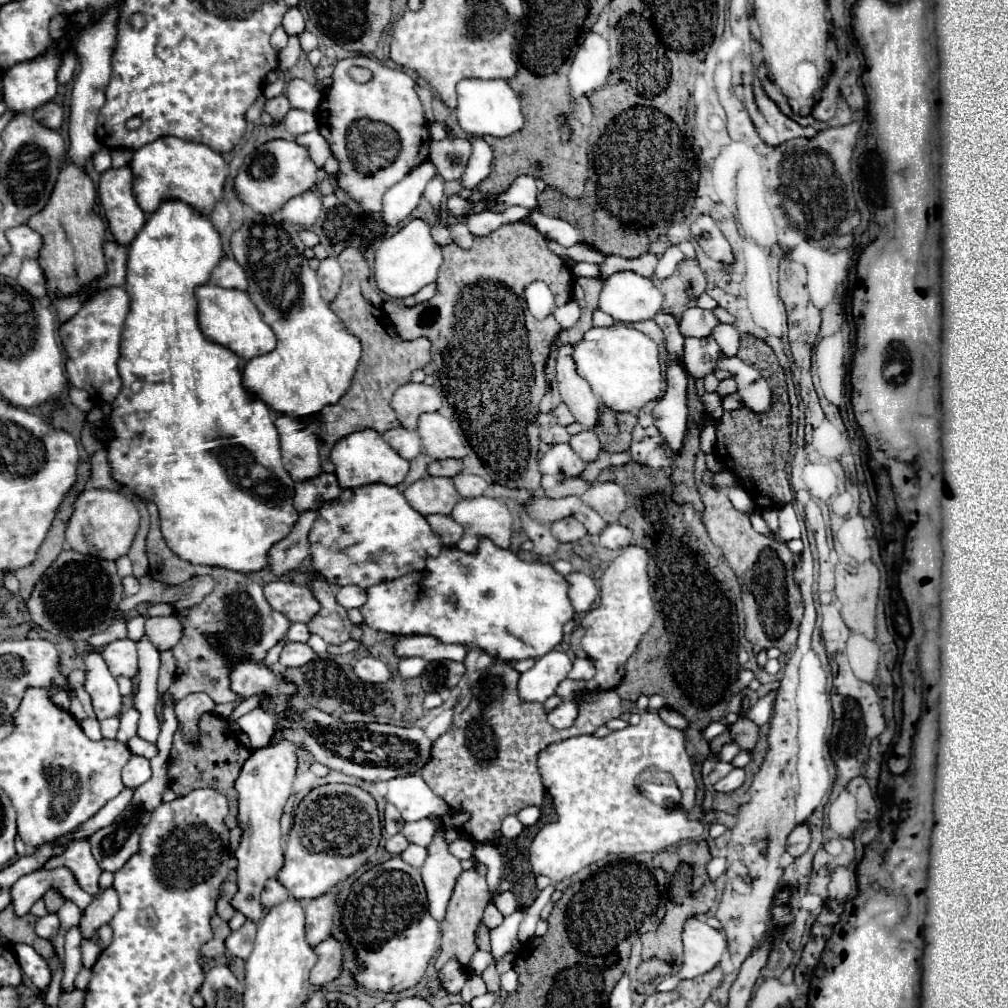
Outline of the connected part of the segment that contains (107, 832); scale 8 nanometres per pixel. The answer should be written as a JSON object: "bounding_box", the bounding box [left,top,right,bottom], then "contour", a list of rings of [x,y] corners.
{"bounding_box":[91,693,177,871],"contour":[[[169,693],[163,695],[163,727],[161,727],[161,735],[159,735],[159,741],[157,741],[157,749],[159,753],[151,759],[151,769],[153,769],[153,777],[143,783],[141,787],[137,787],[133,791],[133,799],[131,803],[127,805],[127,809],[107,827],[95,831],[91,835],[91,853],[95,857],[95,861],[99,863],[101,869],[105,871],[119,871],[129,859],[131,855],[135,855],[139,851],[139,837],[141,837],[141,831],[145,827],[145,823],[149,823],[151,819],[151,813],[163,803],[163,793],[165,789],[169,787],[169,777],[167,777],[167,759],[169,759],[169,751],[171,751],[171,743],[173,743],[173,733],[177,729],[177,717],[175,717],[175,711],[173,711],[175,703],[173,703],[173,697]]]}

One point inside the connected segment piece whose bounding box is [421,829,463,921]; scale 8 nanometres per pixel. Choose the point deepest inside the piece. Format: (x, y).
(440, 871)

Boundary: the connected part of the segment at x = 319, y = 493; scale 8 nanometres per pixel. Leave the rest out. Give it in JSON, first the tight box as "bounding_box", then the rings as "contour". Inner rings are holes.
{"bounding_box":[293,473,341,513],"contour":[[[321,473],[315,479],[295,485],[293,507],[297,507],[299,513],[311,511],[311,509],[315,511],[321,505],[321,501],[337,499],[339,493],[341,493],[341,487],[337,483],[337,477],[333,473]]]}

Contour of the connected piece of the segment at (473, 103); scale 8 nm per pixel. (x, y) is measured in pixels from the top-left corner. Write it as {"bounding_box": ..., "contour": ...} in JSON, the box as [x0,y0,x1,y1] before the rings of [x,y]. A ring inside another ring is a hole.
{"bounding_box":[457,79,523,137],"contour":[[[465,79],[457,85],[457,121],[471,137],[507,137],[523,127],[519,95],[505,79]]]}

